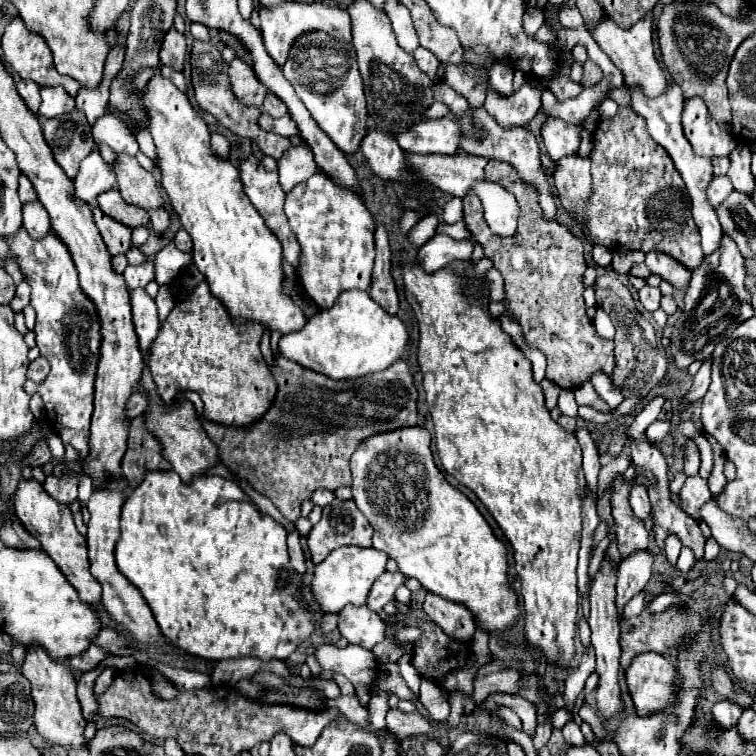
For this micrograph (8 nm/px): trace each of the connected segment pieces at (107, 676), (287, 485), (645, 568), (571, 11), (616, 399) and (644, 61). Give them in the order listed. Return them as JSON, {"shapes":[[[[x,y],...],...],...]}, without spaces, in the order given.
{"shapes":[[[[107,667],[97,678],[94,686],[94,694],[96,696],[100,696],[100,694],[104,694],[108,686],[112,683],[115,675],[118,674],[116,669]]],[[[274,356],[272,374],[278,382],[278,394],[272,408],[256,424],[248,428],[234,428],[204,420],[204,428],[212,442],[216,442],[224,466],[236,472],[254,490],[268,496],[272,504],[292,522],[300,518],[302,502],[310,500],[316,488],[336,490],[340,486],[350,486],[348,460],[364,438],[402,426],[416,426],[418,390],[414,384],[414,374],[410,372],[410,366],[404,360],[396,362],[396,366],[390,366],[380,374],[370,374],[368,378],[334,380],[324,378],[324,374],[306,370],[304,366],[298,366],[296,362],[284,356]]],[[[636,550],[634,554],[626,556],[618,566],[618,582],[616,582],[616,606],[622,614],[624,604],[644,590],[648,580],[652,578],[652,564],[654,554],[650,550]]],[[[565,6],[559,14],[559,20],[565,28],[576,28],[584,24],[584,19],[577,7]]],[[[596,372],[596,374],[592,376],[592,384],[594,384],[594,388],[596,388],[598,396],[600,396],[604,402],[608,402],[608,406],[610,406],[612,410],[620,406],[622,396],[614,390],[614,386],[612,386],[610,378],[608,378],[604,372]]],[[[652,12],[646,14],[640,22],[636,22],[636,26],[632,26],[628,30],[618,28],[608,16],[604,16],[604,22],[596,30],[592,30],[592,38],[610,56],[610,60],[622,70],[628,86],[638,88],[648,98],[656,98],[656,96],[660,96],[660,94],[664,94],[668,90],[666,74],[660,68],[660,64],[656,62],[656,58],[654,58],[652,32],[654,32],[654,14]]]]}

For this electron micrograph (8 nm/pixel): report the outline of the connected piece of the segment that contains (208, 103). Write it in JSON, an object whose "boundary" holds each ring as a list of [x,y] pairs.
{"boundary":[[[196,40],[194,46],[192,46],[190,64],[192,64],[192,86],[194,86],[194,96],[196,96],[198,106],[202,110],[206,110],[208,114],[212,114],[232,134],[242,136],[242,138],[250,138],[252,142],[258,144],[258,148],[264,154],[272,156],[274,160],[280,160],[284,156],[284,152],[292,146],[292,142],[284,136],[262,130],[260,124],[258,124],[258,118],[260,118],[262,110],[258,106],[248,106],[248,104],[244,104],[236,98],[236,94],[232,92],[232,86],[230,86],[230,78],[228,78],[228,66],[230,64],[224,62],[222,52],[210,42],[198,42]]]}

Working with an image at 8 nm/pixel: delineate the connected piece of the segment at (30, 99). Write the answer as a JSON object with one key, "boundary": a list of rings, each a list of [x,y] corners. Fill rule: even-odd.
{"boundary":[[[20,80],[20,82],[16,84],[16,88],[18,88],[18,94],[24,98],[26,106],[28,106],[34,114],[38,114],[40,102],[42,102],[42,98],[40,98],[40,86],[36,86],[36,82],[24,82],[24,80]]]}

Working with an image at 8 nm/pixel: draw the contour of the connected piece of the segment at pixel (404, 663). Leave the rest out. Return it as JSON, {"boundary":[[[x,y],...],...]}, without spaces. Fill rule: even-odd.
{"boundary":[[[402,654],[400,660],[398,660],[396,664],[398,664],[400,674],[402,674],[402,678],[406,680],[408,686],[412,686],[412,684],[420,684],[420,674],[418,674],[418,670],[414,670],[412,656],[410,656],[410,654]]]}

